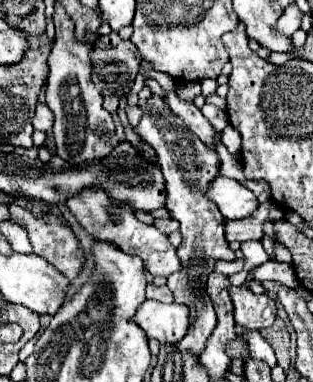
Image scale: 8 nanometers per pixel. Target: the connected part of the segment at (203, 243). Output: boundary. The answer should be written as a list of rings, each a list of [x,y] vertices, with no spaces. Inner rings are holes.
[[[151,95],[141,107],[143,117],[139,125],[133,127],[133,131],[145,139],[157,153],[157,161],[161,165],[161,171],[167,181],[167,209],[173,219],[181,223],[181,235],[183,241],[177,249],[177,255],[183,263],[183,269],[167,277],[167,287],[173,293],[173,299],[177,303],[185,303],[189,307],[189,329],[187,335],[177,343],[179,351],[189,351],[193,355],[201,355],[209,335],[215,329],[215,311],[211,305],[211,299],[205,289],[205,281],[209,273],[213,271],[217,261],[235,261],[235,253],[229,249],[223,233],[223,215],[205,197],[205,187],[209,181],[219,173],[219,155],[211,149],[207,149],[191,131],[187,131],[187,125],[183,119],[179,119],[171,109],[167,109],[167,101],[161,95]]]

